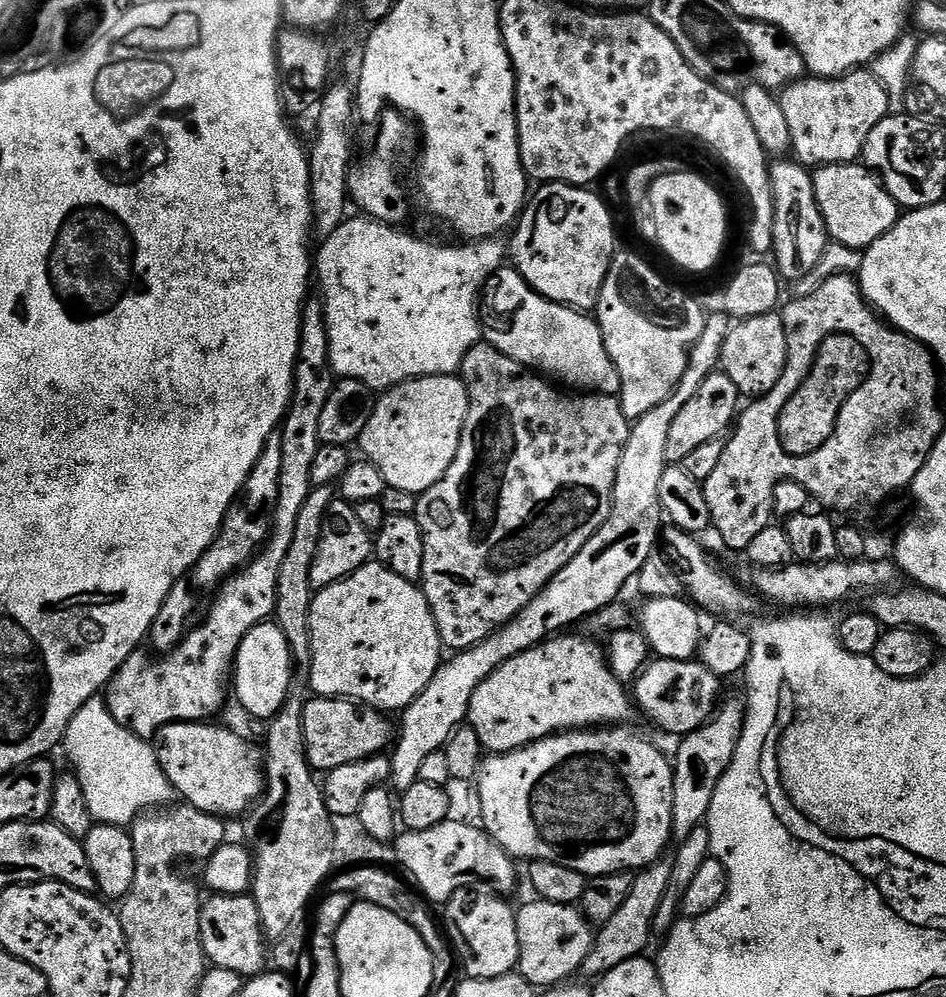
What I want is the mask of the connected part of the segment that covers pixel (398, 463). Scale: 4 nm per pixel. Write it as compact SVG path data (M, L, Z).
M459 375L454 376L417 376L387 389L377 399L374 414L370 414L370 422L366 422L366 430L362 430L358 441L363 455L378 470L382 470L385 485L394 490L406 490L419 497L420 493L430 490L450 470L450 462L458 454L458 446L462 438L462 430L468 413L468 387Z

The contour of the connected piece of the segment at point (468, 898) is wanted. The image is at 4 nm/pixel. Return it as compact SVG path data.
M475 887L463 888L462 890L458 890L453 894L451 900L447 901L446 909L448 908L448 932L452 935L452 944L456 947L455 955L458 957L460 955L460 960L464 963L464 968L469 977L473 980L485 980L486 978L498 978L502 974L506 974L507 972L513 971L520 963L520 947L518 946L518 926L516 925L516 912L514 908L511 908L508 905L509 901L507 899L501 898L499 895L493 894L488 890L480 890L484 892L476 892L477 889Z

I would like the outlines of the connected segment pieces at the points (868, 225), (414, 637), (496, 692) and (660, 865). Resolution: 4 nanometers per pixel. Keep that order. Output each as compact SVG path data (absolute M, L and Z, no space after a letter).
M863 163L825 164L812 172L812 185L829 237L842 246L866 250L899 222L902 209Z
M379 562L366 563L344 580L319 589L309 610L309 630L312 633L310 688L316 696L338 696L377 710L403 710L434 678L442 663L438 626L423 591Z
M557 634L539 644L536 648L526 650L522 654L518 654L514 658L507 660L498 670L494 670L494 674L490 674L490 678L486 678L478 686L478 690L474 690L474 698L470 702L470 710L468 711L467 723L478 734L481 744L489 753L499 754L501 752L513 752L516 748L525 748L527 744L536 744L540 740L545 740L548 736L555 736L561 732L571 732L573 730L587 730L590 728L599 728L601 726L620 726L628 720L634 713L634 700L630 695L629 689L621 684L618 678L614 678L614 674L610 670L606 659L606 652L603 647L600 648L592 640L587 640L584 636L568 636L572 634Z
M661 858L649 868L635 873L630 894L626 894L626 902L622 902L622 906L618 906L618 914L614 914L614 918L610 918L610 922L603 924L595 933L592 949L582 969L583 975L599 978L605 972L614 970L614 966L635 956L645 955L644 947L647 946L648 939L654 936L658 906L662 906L662 898L666 894L671 877L672 861L668 858Z

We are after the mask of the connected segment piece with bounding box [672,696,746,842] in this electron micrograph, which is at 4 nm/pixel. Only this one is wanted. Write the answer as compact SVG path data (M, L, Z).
M736 696L726 700L713 711L712 719L679 741L680 749L674 755L672 769L673 841L690 838L690 830L701 827L707 821L710 802L714 802L714 790L736 753L736 743L744 729L746 704L741 697L740 700Z

